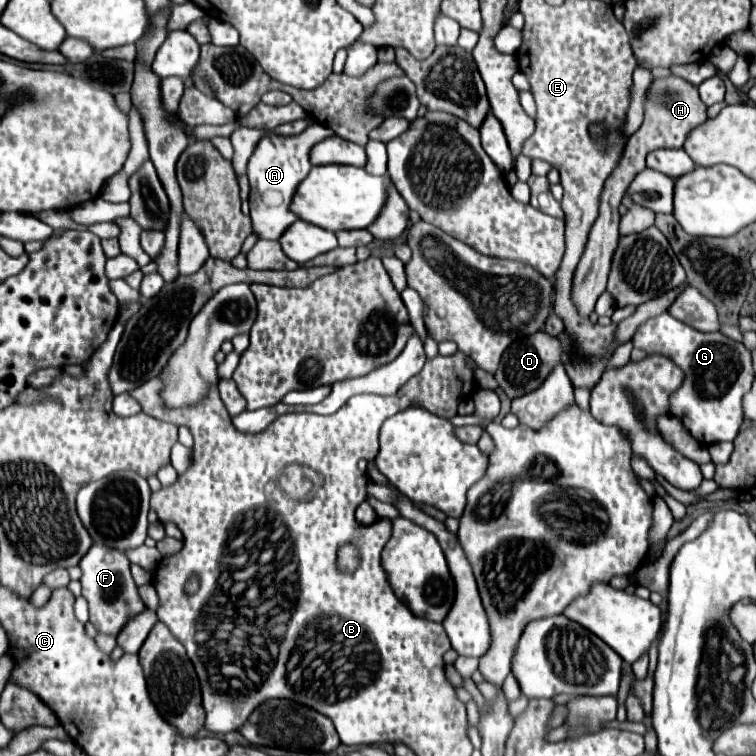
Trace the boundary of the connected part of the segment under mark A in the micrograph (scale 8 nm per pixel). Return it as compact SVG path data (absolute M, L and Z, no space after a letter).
M310 123L300 135L286 137L266 133L258 141L246 167L246 175L250 179L250 219L252 219L252 231L258 235L258 239L280 239L280 235L288 229L288 225L296 221L296 215L292 215L288 205L292 201L298 183L312 169L308 153L318 141L332 135L334 135L332 129L320 123Z

